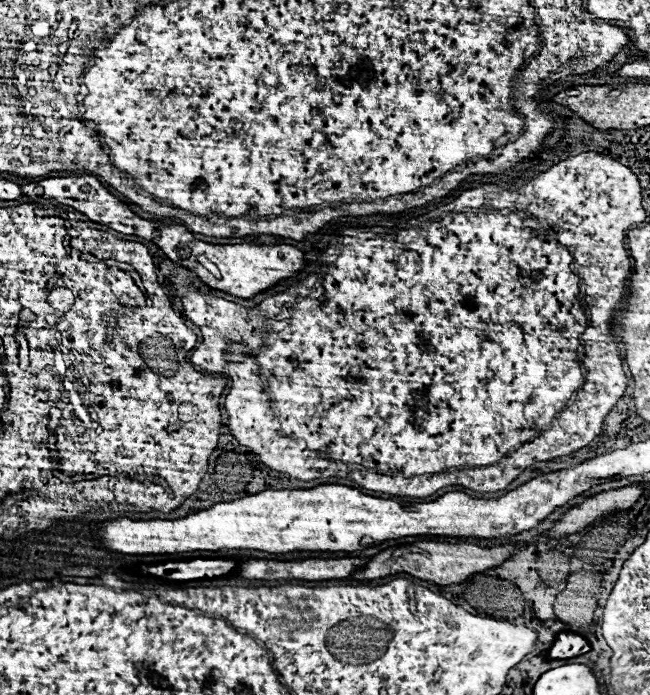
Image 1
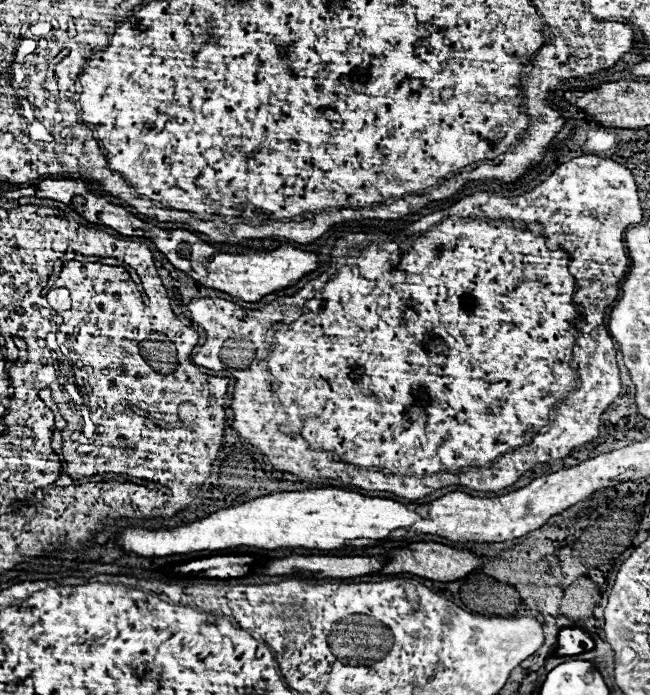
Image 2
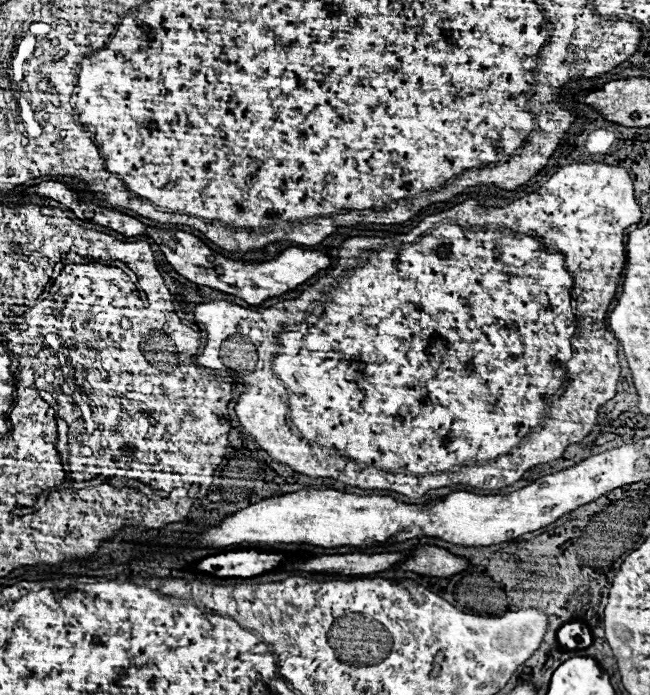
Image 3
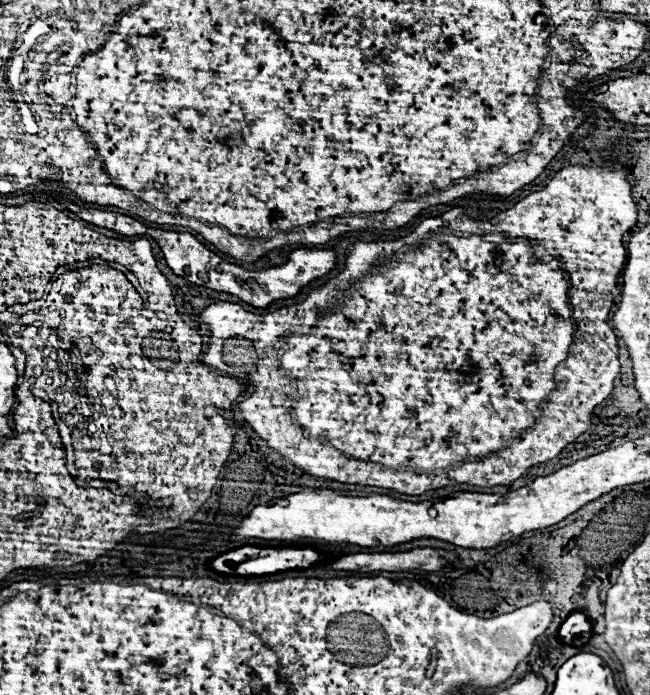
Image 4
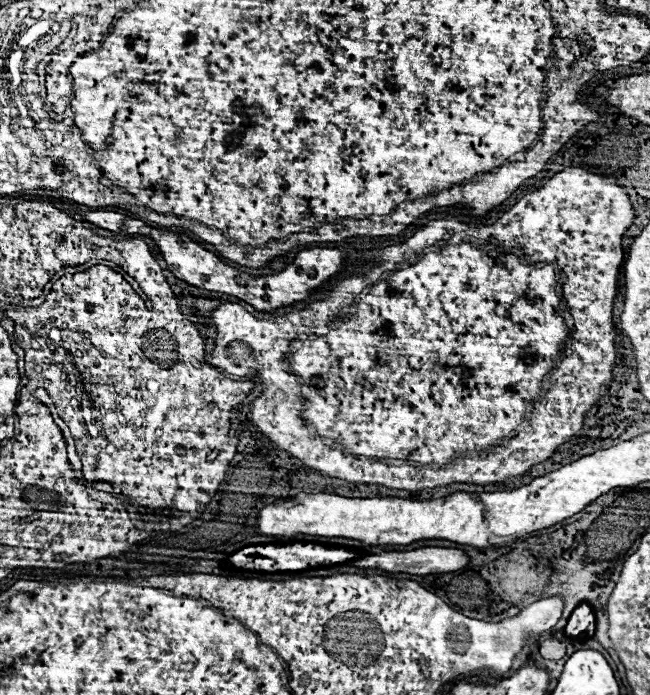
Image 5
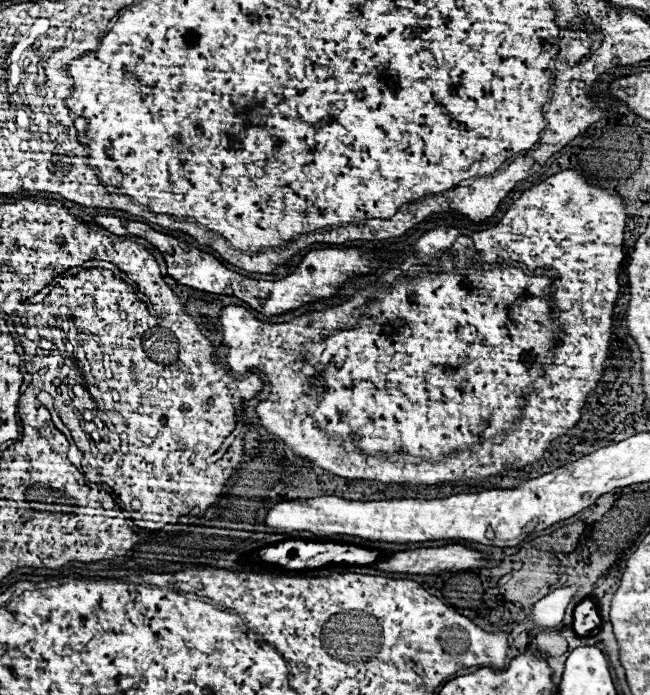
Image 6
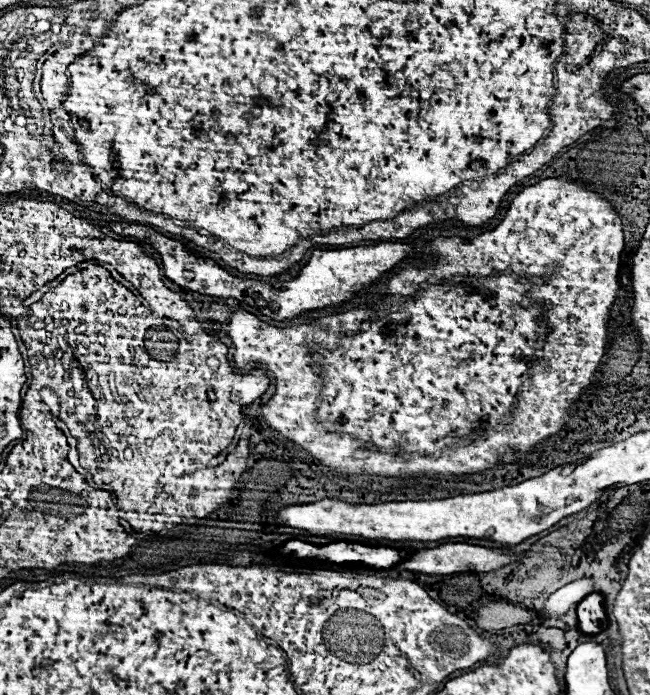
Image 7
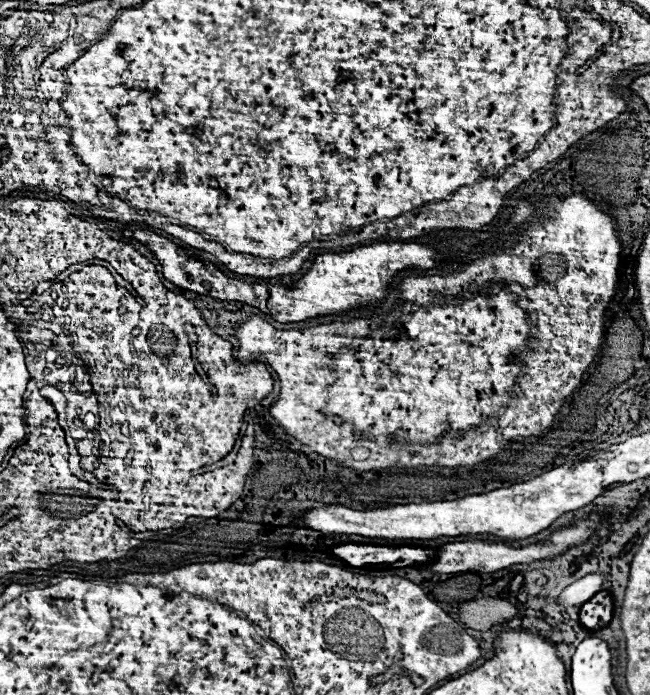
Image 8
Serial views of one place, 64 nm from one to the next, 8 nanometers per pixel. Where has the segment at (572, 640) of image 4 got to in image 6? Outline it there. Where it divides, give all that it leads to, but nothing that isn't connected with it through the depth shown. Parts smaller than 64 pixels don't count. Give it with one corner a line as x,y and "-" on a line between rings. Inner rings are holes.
592,598
582,600
576,608
574,608
574,622
572,622
572,630
578,636
596,636
600,632
600,614
598,614
598,604

